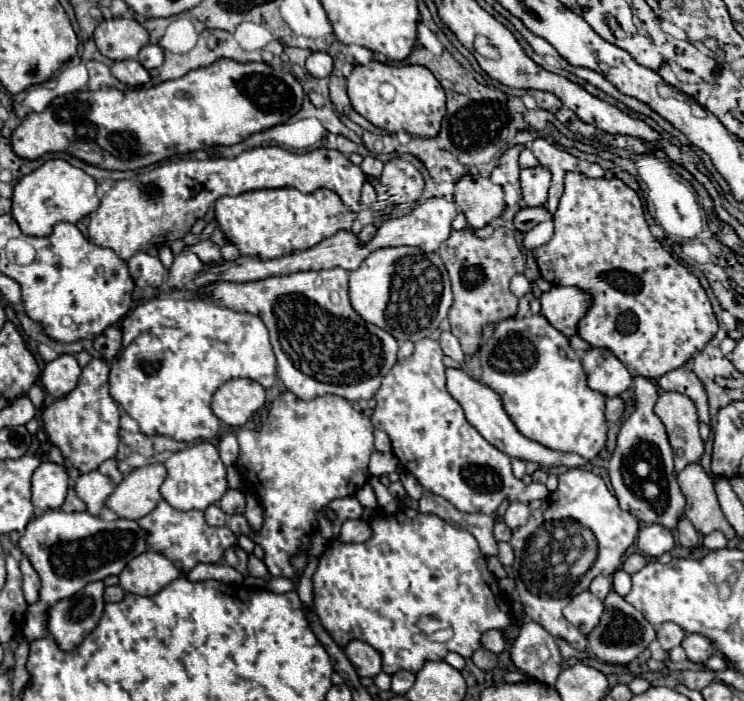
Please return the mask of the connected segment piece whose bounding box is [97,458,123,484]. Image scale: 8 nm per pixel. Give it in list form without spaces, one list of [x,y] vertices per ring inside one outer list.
[[[109,458],[109,460],[105,460],[99,468],[97,468],[97,472],[101,472],[101,474],[105,474],[105,476],[109,476],[115,484],[117,484],[117,480],[121,480],[121,472],[117,470],[117,460],[115,458]]]

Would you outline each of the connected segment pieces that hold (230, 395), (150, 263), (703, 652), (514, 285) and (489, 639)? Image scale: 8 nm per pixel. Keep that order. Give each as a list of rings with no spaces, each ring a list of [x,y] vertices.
[[[245,378],[225,382],[211,402],[213,414],[227,426],[243,426],[265,404],[265,390]]]
[[[139,252],[129,260],[129,274],[133,276],[139,288],[147,288],[147,286],[159,288],[165,280],[165,272],[167,270],[163,268],[161,260],[145,252]]]
[[[685,634],[681,646],[683,646],[687,658],[697,664],[703,664],[713,654],[713,644],[701,634]]]
[[[517,274],[513,280],[511,280],[511,292],[521,298],[523,294],[527,294],[531,290],[531,284],[527,282],[527,278],[523,274]]]
[[[487,630],[481,638],[483,646],[495,654],[501,654],[505,648],[507,648],[507,642],[505,642],[505,632],[503,630]]]

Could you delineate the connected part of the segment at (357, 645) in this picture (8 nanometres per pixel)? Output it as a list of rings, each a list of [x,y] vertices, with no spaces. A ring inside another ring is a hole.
[[[351,640],[345,646],[345,656],[355,666],[359,676],[377,676],[381,672],[381,656],[363,640]]]

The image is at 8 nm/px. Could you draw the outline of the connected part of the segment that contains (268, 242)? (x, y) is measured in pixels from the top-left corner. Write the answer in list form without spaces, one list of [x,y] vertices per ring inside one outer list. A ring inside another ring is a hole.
[[[277,188],[221,196],[215,202],[215,218],[227,240],[239,248],[241,256],[273,260],[313,248],[339,230],[351,230],[351,222],[357,214],[351,212],[335,192],[325,188],[311,194],[301,194],[295,188]]]

